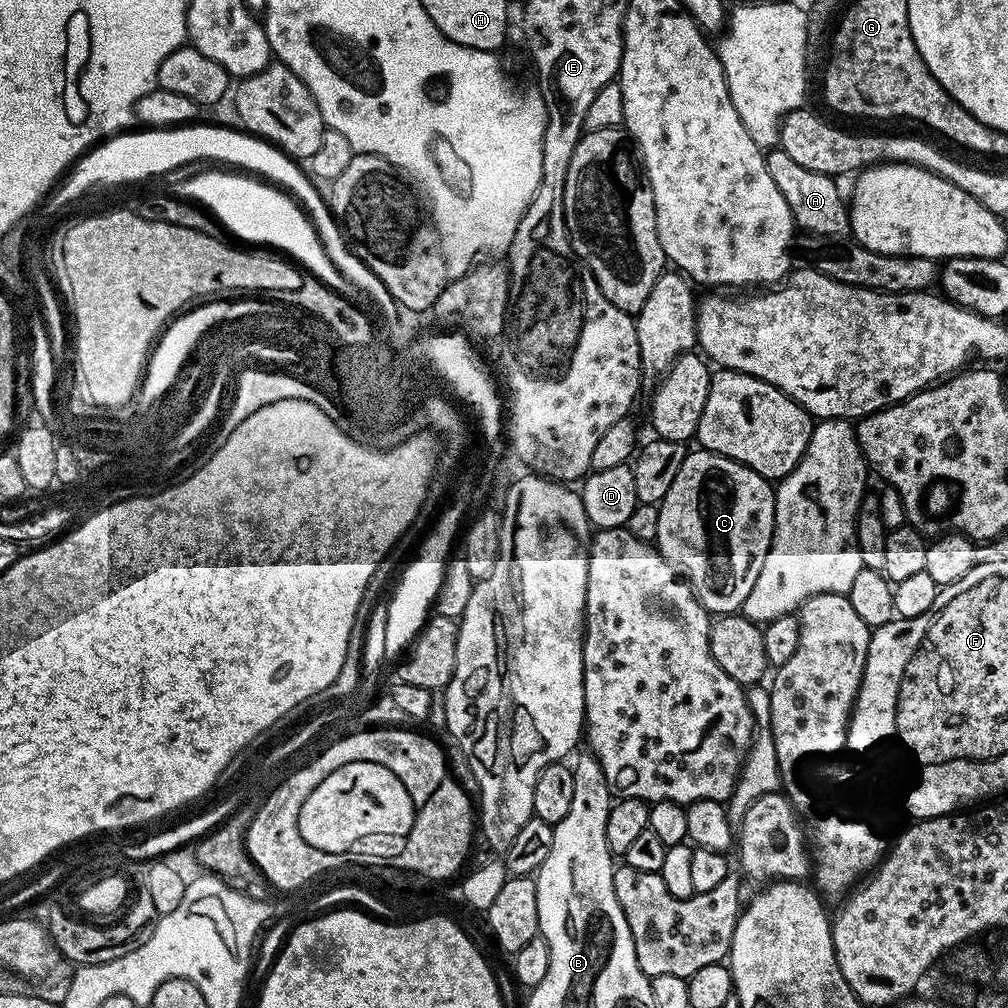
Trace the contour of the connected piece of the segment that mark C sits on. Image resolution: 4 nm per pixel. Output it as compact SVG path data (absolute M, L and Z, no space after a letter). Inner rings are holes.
M703 450L689 451L666 498L658 507L658 534L654 541L660 555L677 569L689 572L690 583L700 604L709 614L736 614L743 609L754 582L766 562L776 525L776 494L773 485L754 470L725 456Z

